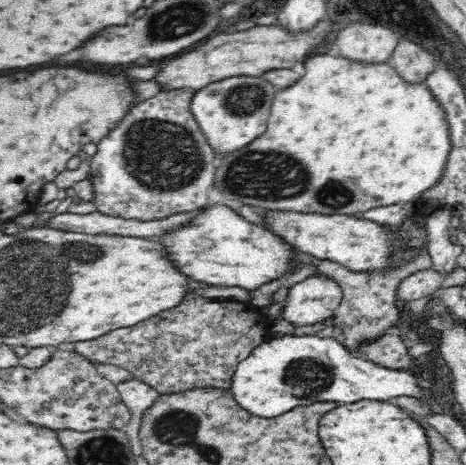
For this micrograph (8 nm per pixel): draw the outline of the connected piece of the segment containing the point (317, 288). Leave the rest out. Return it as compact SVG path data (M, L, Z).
M316 273L290 288L282 315L300 327L315 325L333 317L342 298L339 283L323 273Z

